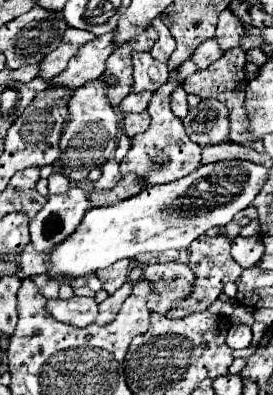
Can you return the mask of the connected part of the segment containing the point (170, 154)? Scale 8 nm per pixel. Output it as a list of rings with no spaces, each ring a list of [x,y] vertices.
[[[170,73],[170,79],[150,99],[150,105],[148,105],[148,113],[152,117],[150,127],[144,133],[138,133],[136,137],[132,137],[132,147],[130,147],[128,155],[124,157],[124,161],[120,163],[122,177],[128,173],[136,173],[138,177],[144,177],[146,185],[158,185],[158,183],[176,181],[202,165],[200,163],[202,147],[196,145],[194,141],[190,141],[190,137],[184,131],[182,121],[170,109],[170,93],[178,85],[180,85],[180,81],[176,79],[174,73]]]

